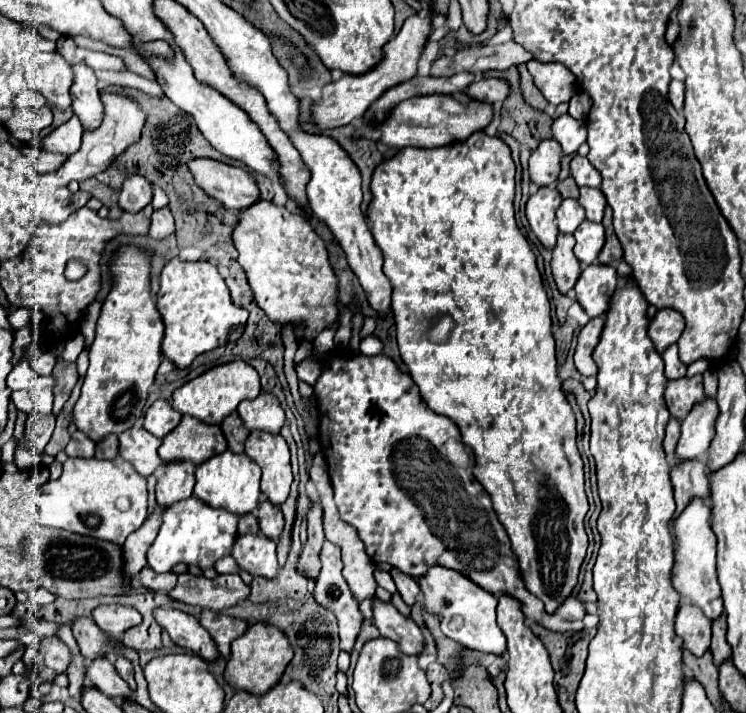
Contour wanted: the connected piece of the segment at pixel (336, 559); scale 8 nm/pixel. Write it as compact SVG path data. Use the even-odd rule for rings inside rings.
M325 540L325 542L323 542L323 548L321 548L321 564L323 564L323 568L321 568L321 574L319 574L317 580L315 580L315 596L313 596L313 598L315 598L321 606L329 608L329 610L337 616L337 620L339 620L339 638L341 638L341 644L339 644L339 646L341 646L343 652L351 654L351 652L353 652L353 644L355 644L355 640L357 640L357 636L359 636L359 630L361 630L363 614L361 614L361 610L359 610L359 602L353 598L353 594L351 594L351 590L349 590L345 578L341 576L341 570L343 570L341 548L339 548L337 544Z

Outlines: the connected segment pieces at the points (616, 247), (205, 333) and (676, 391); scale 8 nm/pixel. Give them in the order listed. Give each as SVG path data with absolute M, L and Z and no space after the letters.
M607 208L603 222L601 222L605 226L605 238L607 240L605 240L605 246L603 246L603 250L599 252L599 258L597 258L601 264L615 264L623 258L623 250L621 250L621 244L619 244L615 232L613 232L611 220L613 220L613 216L611 216L611 210Z
M173 258L165 264L159 278L157 310L165 324L161 352L175 368L187 368L199 354L241 338L249 312L235 306L223 276L211 262L183 262Z
M703 376L671 380L667 384L667 390L665 390L667 410L677 420L683 420L691 412L691 408L695 404L701 404L703 400L705 400L705 394L703 394Z

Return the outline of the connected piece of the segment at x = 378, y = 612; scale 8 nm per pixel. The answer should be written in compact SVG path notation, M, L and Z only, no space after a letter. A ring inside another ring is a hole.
M375 600L373 624L377 626L381 636L397 642L397 646L403 654L407 654L407 656L423 654L425 638L423 638L419 626L411 618L405 618L403 614L399 614L399 610L393 604Z

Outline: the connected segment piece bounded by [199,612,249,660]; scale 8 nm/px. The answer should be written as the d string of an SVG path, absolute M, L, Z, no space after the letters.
M201 612L201 626L211 634L215 640L221 656L227 660L229 658L229 646L231 642L241 636L247 630L247 620L227 616L227 614L217 614L217 612Z

